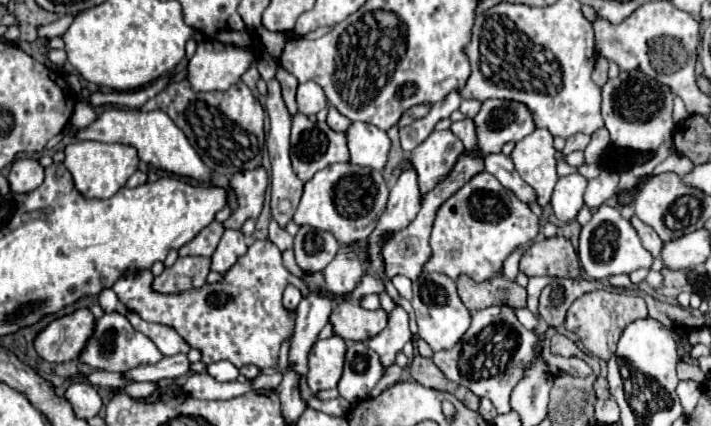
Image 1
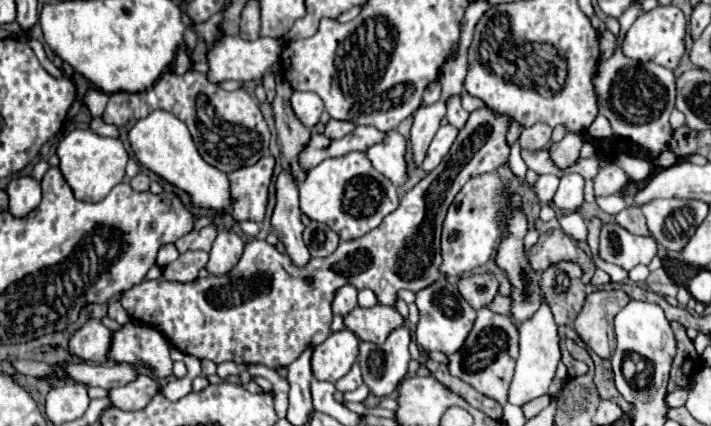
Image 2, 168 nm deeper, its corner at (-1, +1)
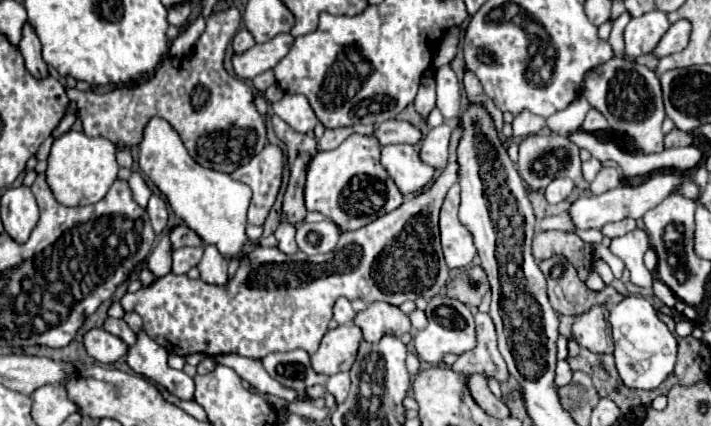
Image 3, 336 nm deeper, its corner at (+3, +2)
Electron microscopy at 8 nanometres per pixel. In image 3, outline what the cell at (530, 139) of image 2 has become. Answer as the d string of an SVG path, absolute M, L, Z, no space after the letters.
M520 113L518 117L514 117L512 121L512 129L514 129L514 141L522 141L530 135L540 133L546 127L546 119L544 117L536 117L534 113Z

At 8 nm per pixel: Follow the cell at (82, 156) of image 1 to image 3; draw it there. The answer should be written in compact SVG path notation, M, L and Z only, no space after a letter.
M68 131L52 145L46 177L54 197L62 205L90 205L98 203L108 193L110 185L116 181L118 169L116 147L112 141L104 137L88 137L82 131Z

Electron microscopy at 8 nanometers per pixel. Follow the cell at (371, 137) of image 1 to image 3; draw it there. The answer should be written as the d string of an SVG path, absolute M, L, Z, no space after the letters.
M412 145L382 147L380 163L402 195L418 193L434 177L434 169L420 161L418 151Z

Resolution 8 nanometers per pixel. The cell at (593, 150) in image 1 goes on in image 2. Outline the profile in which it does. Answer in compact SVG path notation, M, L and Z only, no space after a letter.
M598 114L598 116L594 118L594 122L590 124L590 128L588 128L588 134L590 134L592 138L610 138L610 136L612 136L610 122L608 122L602 114Z

